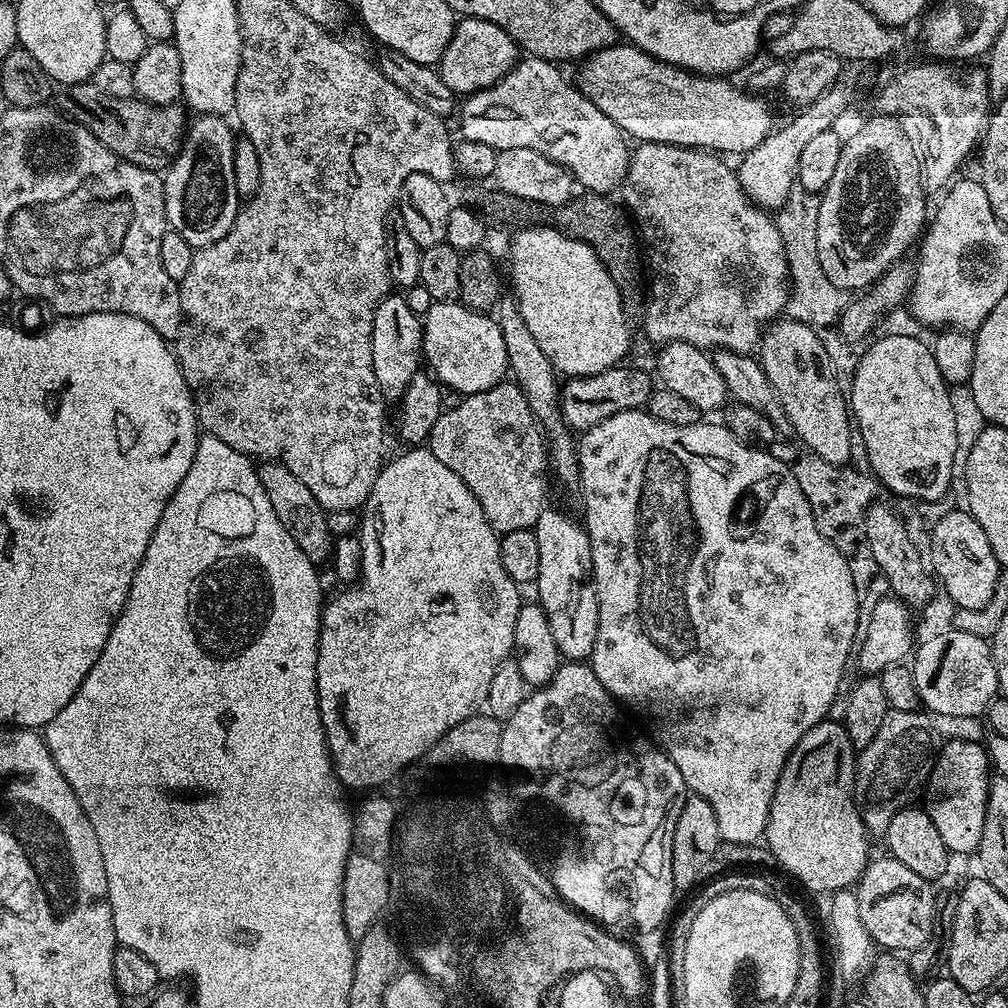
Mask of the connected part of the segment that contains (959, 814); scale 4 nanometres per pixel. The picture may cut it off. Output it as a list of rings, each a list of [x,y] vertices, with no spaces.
[[[950,740],[939,749],[926,785],[926,810],[934,826],[938,826],[938,834],[942,834],[942,842],[946,842],[949,853],[975,853],[979,849],[986,818],[989,779],[989,756],[983,743]]]

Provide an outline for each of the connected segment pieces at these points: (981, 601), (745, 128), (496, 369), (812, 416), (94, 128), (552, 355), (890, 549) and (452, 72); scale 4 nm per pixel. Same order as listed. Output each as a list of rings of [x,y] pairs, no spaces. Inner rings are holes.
[[[966,510],[948,512],[938,523],[931,525],[930,532],[930,568],[933,573],[937,572],[935,575],[942,592],[953,600],[956,608],[982,610],[982,606],[994,598],[996,583],[1002,571],[998,558],[994,558],[994,550],[990,550],[990,538],[986,538],[982,526],[978,526],[978,522]]]
[[[627,42],[598,50],[583,64],[578,79],[580,93],[590,98],[621,132],[631,139],[633,136],[633,141],[743,154],[754,150],[774,131],[772,112],[763,95],[735,88],[719,76],[701,76],[655,60]]]
[[[434,302],[422,316],[422,327],[423,363],[445,389],[453,388],[460,392],[456,394],[466,397],[490,390],[505,379],[508,372],[506,342],[502,342],[500,325],[491,315],[475,312],[459,302]]]
[[[777,319],[760,337],[758,359],[776,391],[791,431],[796,431],[803,447],[826,462],[847,465],[852,459],[854,420],[845,389],[844,392],[840,389],[840,380],[832,369],[833,357],[824,348],[822,336],[800,320]]]
[[[91,82],[70,84],[61,92],[64,93],[60,96],[59,107],[83,128],[90,129],[98,142],[102,142],[111,152],[117,152],[126,162],[134,162],[134,166],[143,168],[164,170],[180,153],[186,119],[185,109],[179,103],[148,104],[139,98],[110,98],[110,94],[102,94],[102,90],[98,90],[98,86]]]
[[[551,226],[546,228],[522,228],[515,234],[517,236],[512,240],[513,290],[511,289],[511,291],[514,293],[518,310],[522,310],[522,318],[525,319],[530,334],[534,334],[534,342],[538,342],[538,346],[542,346],[542,354],[546,354],[546,358],[550,358],[550,362],[556,367],[557,373],[564,375],[565,372],[565,377],[568,378],[602,374],[602,370],[617,367],[623,361],[620,359],[628,352],[628,327],[630,327],[630,324],[624,315],[624,303],[620,297],[618,286],[614,286],[614,278],[610,278],[610,274],[602,266],[598,254],[594,254],[594,250],[590,250],[590,246],[586,246],[582,241],[570,238]]]
[[[879,502],[869,504],[868,514],[864,518],[864,533],[870,546],[870,554],[874,554],[874,562],[878,562],[882,574],[888,580],[891,595],[895,599],[904,601],[909,609],[927,609],[932,595],[938,592],[938,584],[935,579],[928,580],[929,573],[926,571],[925,557],[924,560],[920,557],[920,552],[916,549],[907,526],[900,521],[899,514]]]
[[[466,16],[457,23],[440,59],[438,71],[442,82],[450,86],[453,94],[471,94],[497,84],[517,62],[516,43],[510,34],[506,34],[506,30],[502,30],[502,26],[494,26],[494,22],[486,22],[482,18]]]

